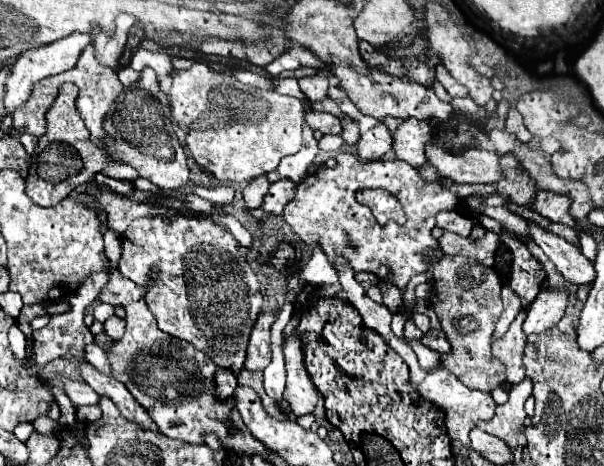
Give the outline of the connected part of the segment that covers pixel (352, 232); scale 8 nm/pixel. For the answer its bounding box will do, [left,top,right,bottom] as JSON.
[283,151,459,289]

